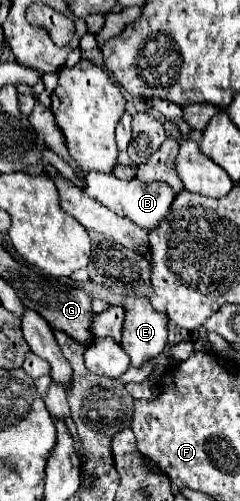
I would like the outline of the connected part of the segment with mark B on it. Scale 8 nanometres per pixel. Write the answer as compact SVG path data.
M84 171L84 185L86 185L86 193L100 201L104 207L108 207L110 211L114 211L120 217L130 217L136 225L144 227L144 229L156 229L164 217L168 215L172 201L176 199L176 193L170 185L162 183L162 181L150 181L150 183L142 183L138 179L132 181L122 181L114 175L106 175L106 173L86 173Z

